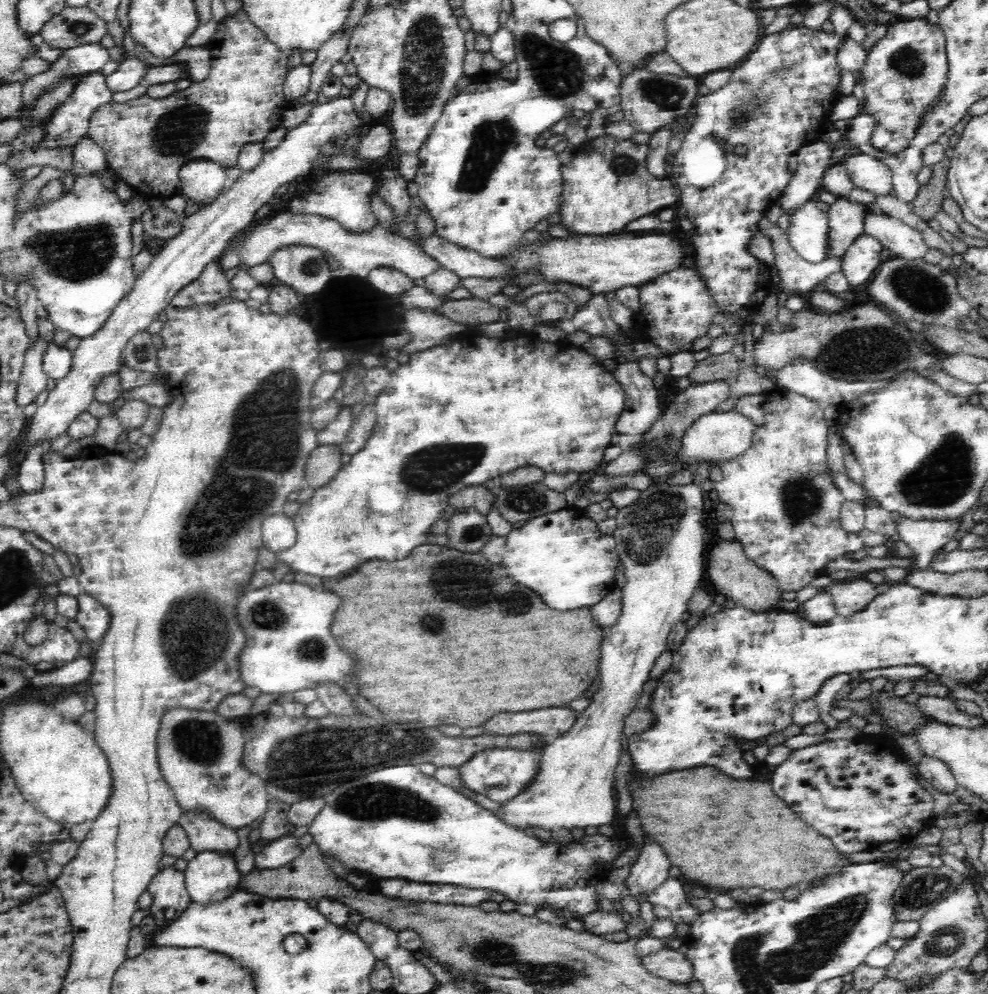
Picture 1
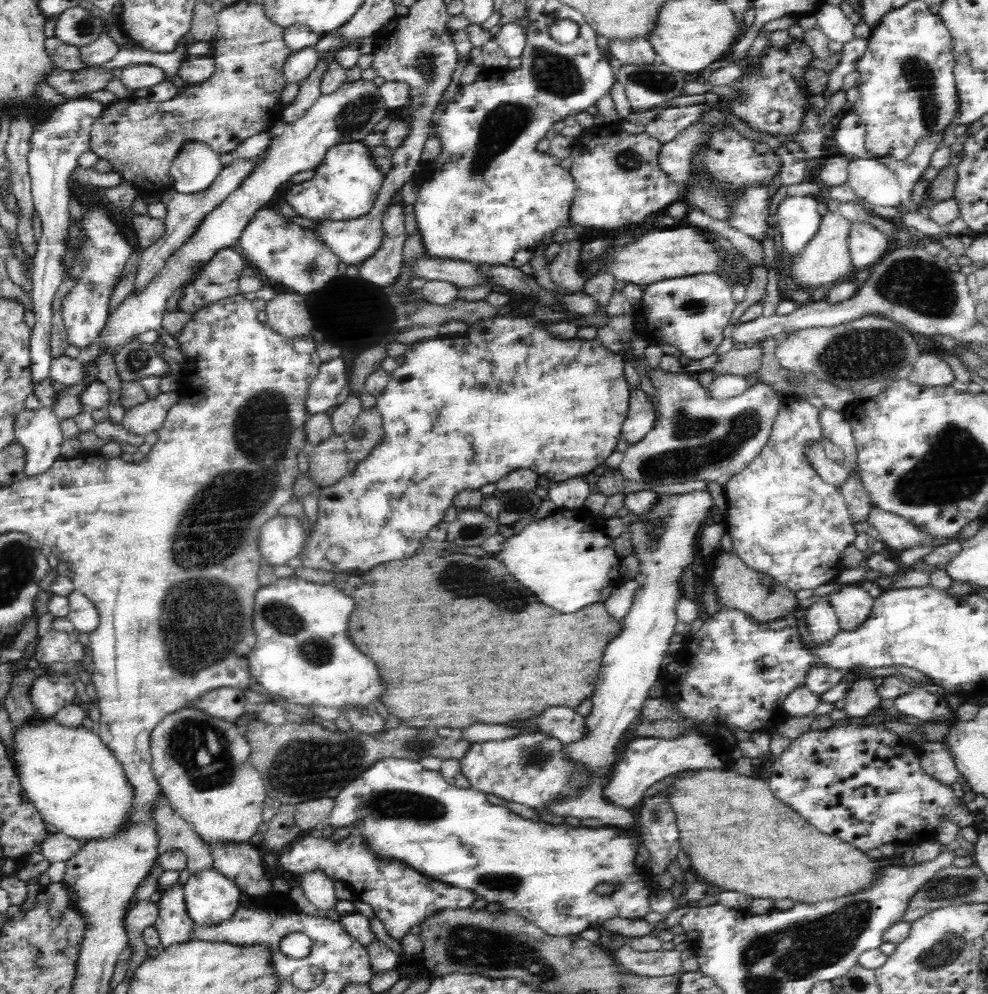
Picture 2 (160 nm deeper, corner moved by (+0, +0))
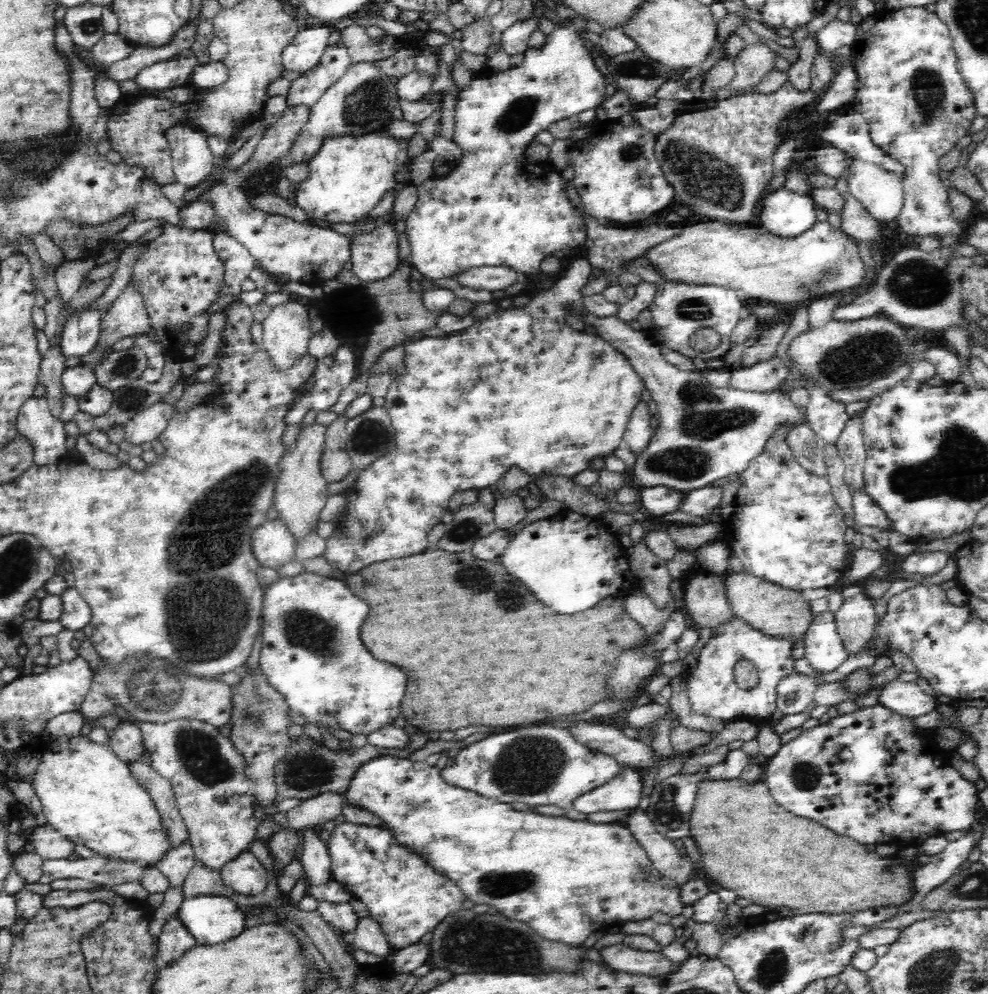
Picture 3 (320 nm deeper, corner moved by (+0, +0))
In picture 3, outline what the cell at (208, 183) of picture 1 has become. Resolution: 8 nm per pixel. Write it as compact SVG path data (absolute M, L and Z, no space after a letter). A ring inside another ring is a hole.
M176 126L168 128L167 138L177 182L188 189L204 182L217 159L212 155L206 137L187 126Z

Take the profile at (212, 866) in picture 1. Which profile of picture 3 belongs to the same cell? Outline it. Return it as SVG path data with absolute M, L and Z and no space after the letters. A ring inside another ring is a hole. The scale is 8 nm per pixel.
M200 894L186 897L178 917L197 944L218 944L238 936L244 930L245 914L227 896Z

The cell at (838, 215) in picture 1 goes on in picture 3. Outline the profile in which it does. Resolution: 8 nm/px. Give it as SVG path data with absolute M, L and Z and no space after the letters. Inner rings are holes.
M707 221L685 225L681 234L650 248L645 254L649 266L668 282L686 284L714 284L731 288L741 293L744 300L757 298L770 304L797 304L826 294L840 293L862 286L865 264L857 245L848 239L843 229L836 229L828 221L816 221L812 228L795 239L782 239L758 224L730 224Z

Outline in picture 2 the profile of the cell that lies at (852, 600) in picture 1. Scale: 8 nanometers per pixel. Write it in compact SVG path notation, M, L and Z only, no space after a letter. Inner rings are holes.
M860 583L839 586L830 595L831 606L838 616L840 629L844 631L858 629L868 620L875 604L874 596L863 590Z

